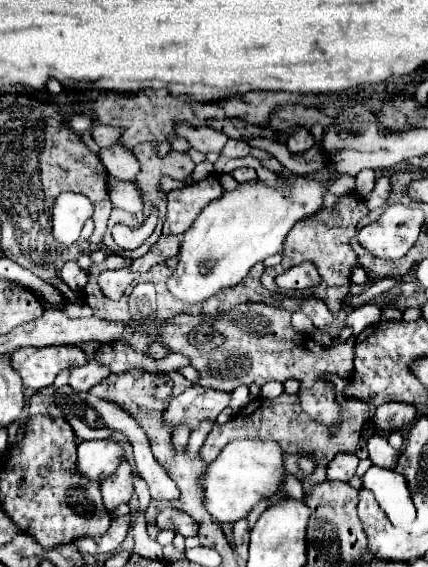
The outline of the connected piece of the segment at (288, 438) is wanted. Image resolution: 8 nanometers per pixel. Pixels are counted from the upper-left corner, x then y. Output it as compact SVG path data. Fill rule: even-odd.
M283 392L279 398L273 398L273 400L267 400L267 398L255 398L255 400L251 400L251 402L249 402L243 410L239 410L227 424L223 424L223 426L217 424L217 426L207 434L205 444L203 444L203 450L201 450L201 458L203 458L205 462L215 460L215 456L219 454L219 450L221 450L227 442L231 442L231 440L235 440L235 438L265 438L265 440L273 440L273 442L277 442L277 444L283 448L283 452L287 450L287 452L293 454L293 456L299 454L299 452L313 452L313 454L315 454L315 469L313 472L310 475L303 474L303 472L297 472L297 474L295 474L295 476L301 480L305 494L311 492L317 484L326 480L327 464L329 464L339 452L355 452L355 450L357 450L357 444L359 444L359 438L361 438L361 430L363 430L363 426L371 420L373 414L371 414L371 408L369 408L365 402L361 402L361 400L357 400L357 398L346 399L341 396L341 398L339 398L339 404L343 406L343 414L341 414L343 424L341 424L339 432L337 432L335 436L331 436L329 430L327 430L325 426L319 428L321 424L317 424L315 420L311 420L311 416L301 410L301 406L299 406L299 410L295 410L295 404L299 406L297 396L287 394L287 392Z

